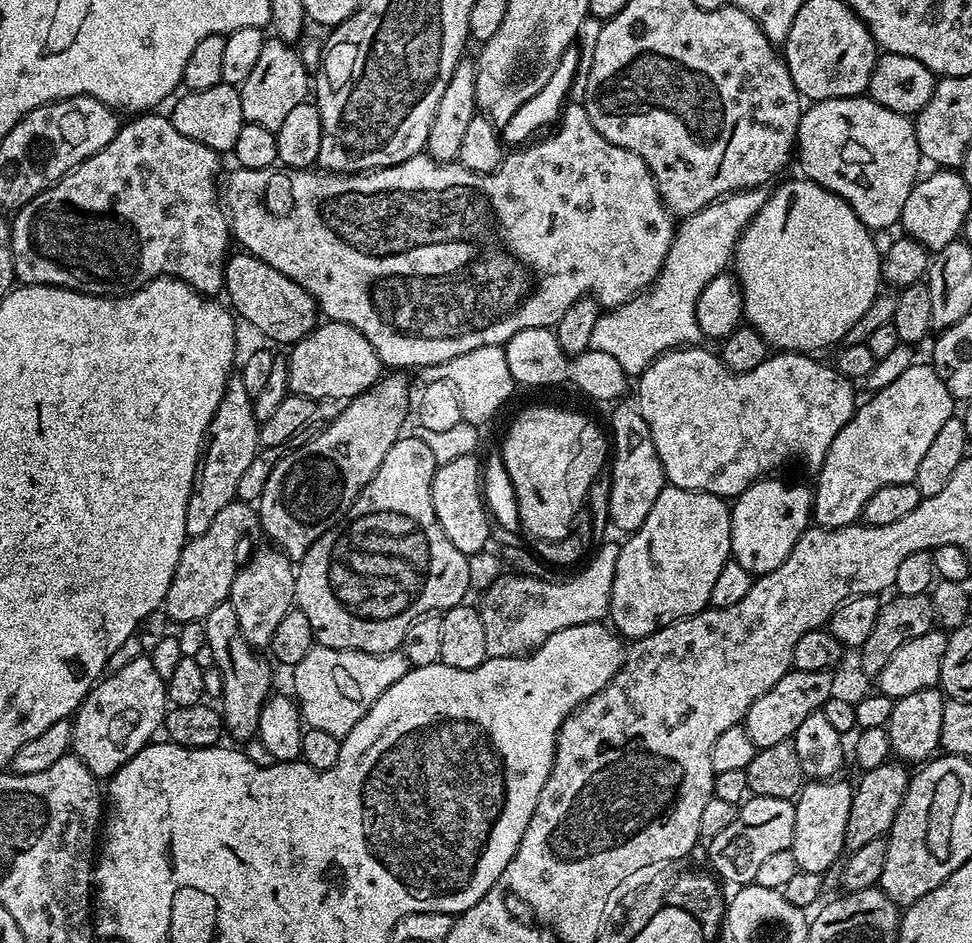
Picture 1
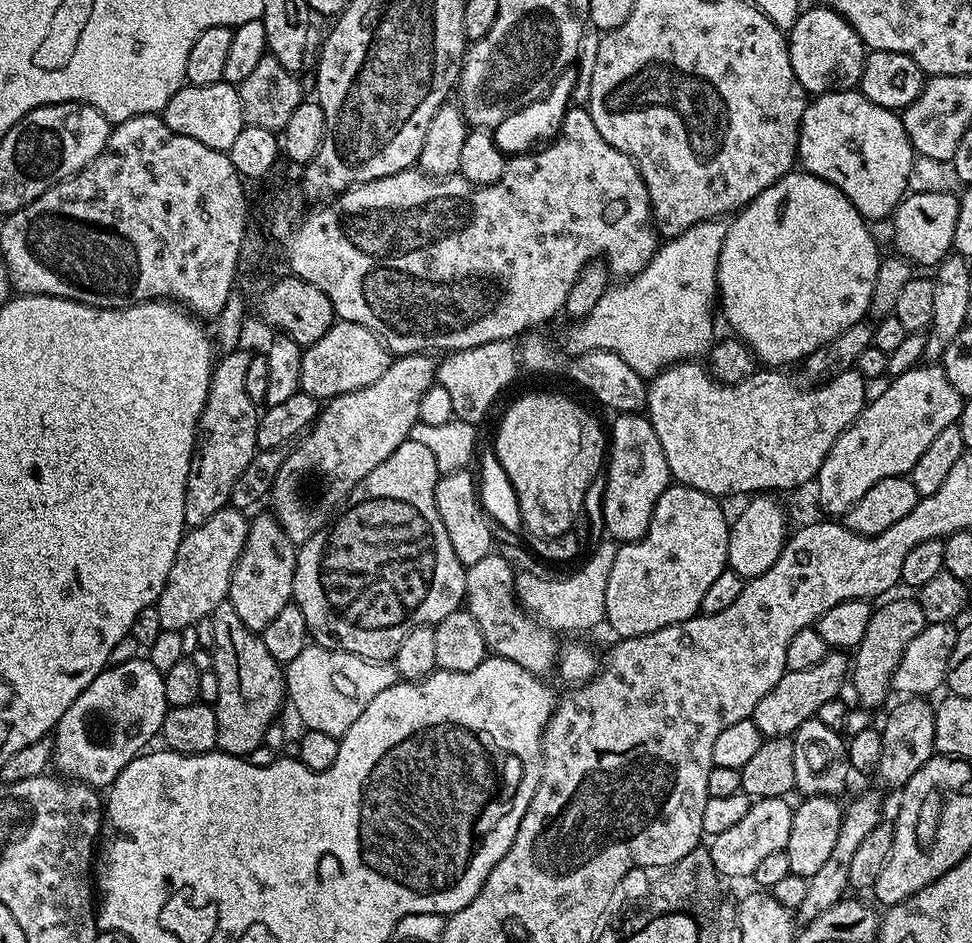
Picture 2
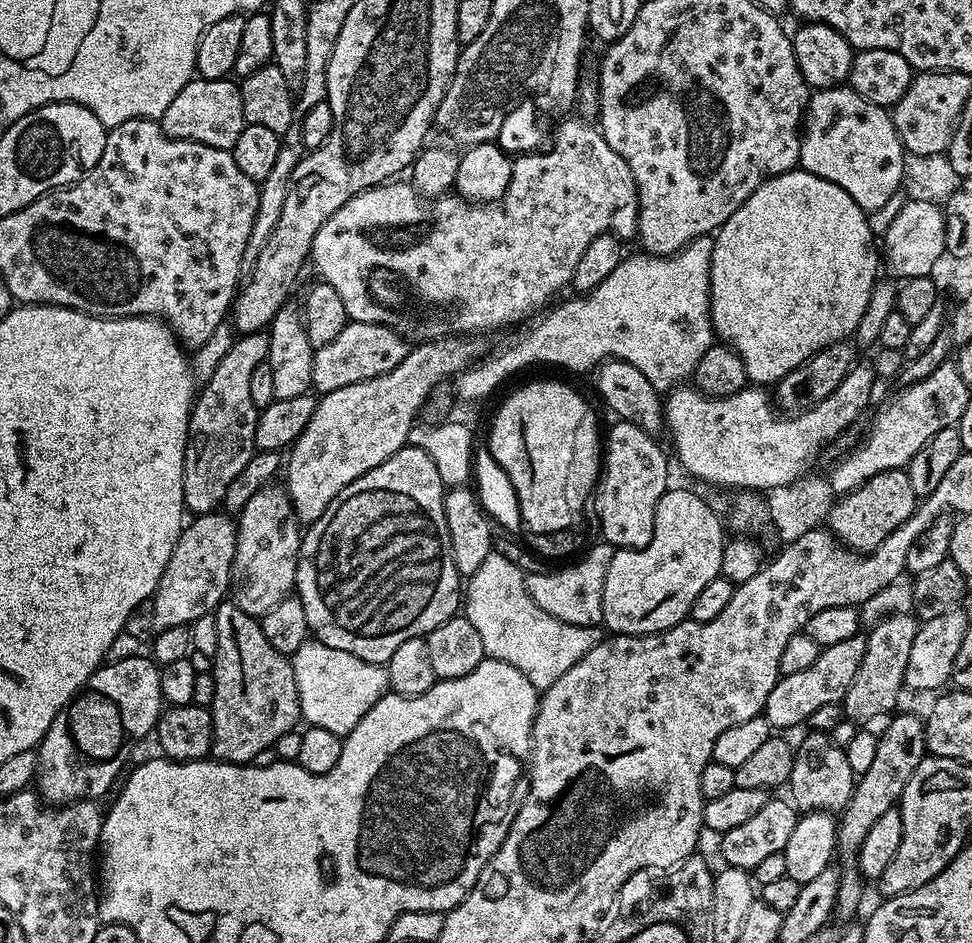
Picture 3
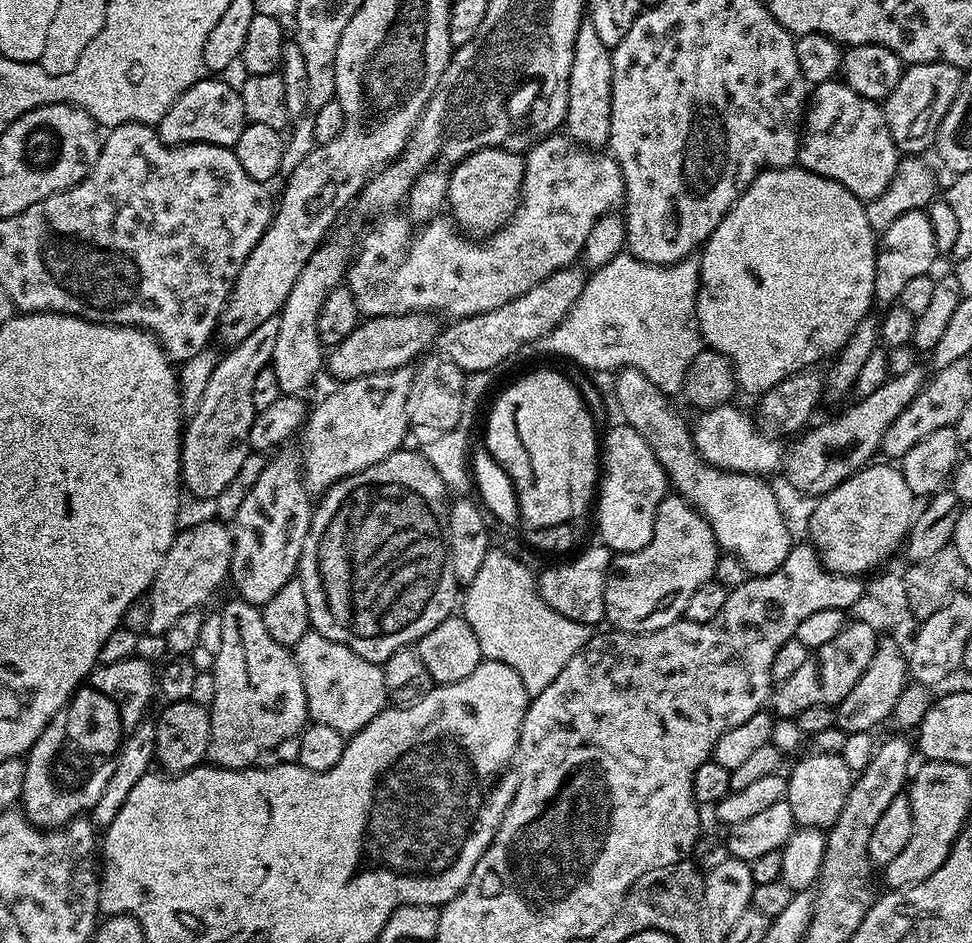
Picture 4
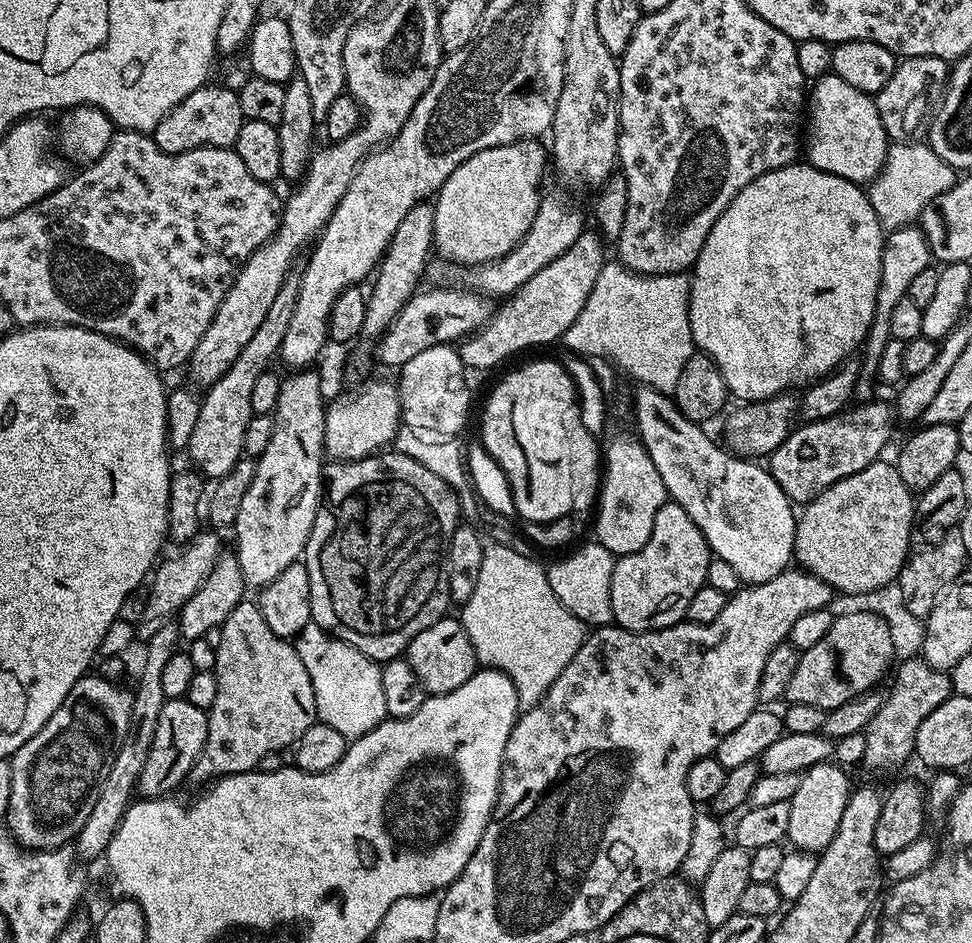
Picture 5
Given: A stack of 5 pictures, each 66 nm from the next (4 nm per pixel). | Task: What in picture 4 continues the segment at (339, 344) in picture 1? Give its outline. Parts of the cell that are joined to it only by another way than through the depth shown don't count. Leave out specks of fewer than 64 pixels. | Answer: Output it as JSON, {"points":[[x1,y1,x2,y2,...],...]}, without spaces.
{"points":[[407,312,401,316,373,316,365,319,353,332,336,348,331,349,326,356,327,371,337,376,337,381,343,382,369,376,375,372,393,372,395,368,409,367,415,356,423,354,427,348,431,349,440,333,441,325,436,324,437,317,431,312]]}

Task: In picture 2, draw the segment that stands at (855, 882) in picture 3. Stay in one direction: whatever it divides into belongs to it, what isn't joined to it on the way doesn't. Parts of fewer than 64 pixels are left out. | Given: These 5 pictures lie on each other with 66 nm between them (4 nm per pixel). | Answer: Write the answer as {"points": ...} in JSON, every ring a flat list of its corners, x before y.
{"points":[[904,698,899,701,888,712,884,724,880,728,880,737,882,738,882,758,878,758,878,766,874,773,875,779,878,778,888,788,903,789,906,782,910,782,910,778,914,778,914,774,918,774,918,770,922,770,922,766,926,766,926,762,932,759,936,752,936,743,934,742,934,718,936,710,933,705,924,698]]}

